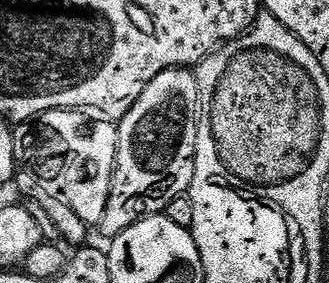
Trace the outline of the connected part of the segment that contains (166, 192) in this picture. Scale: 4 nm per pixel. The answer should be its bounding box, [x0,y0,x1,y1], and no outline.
[98,68,200,239]

